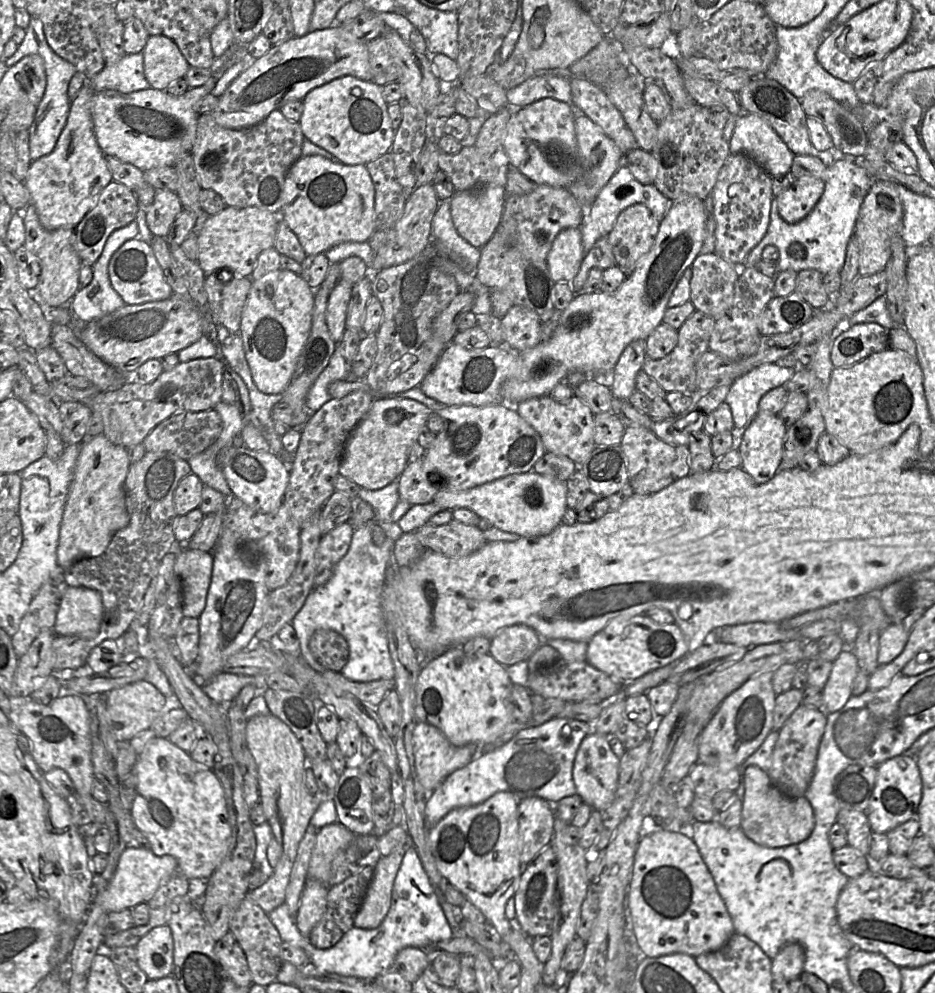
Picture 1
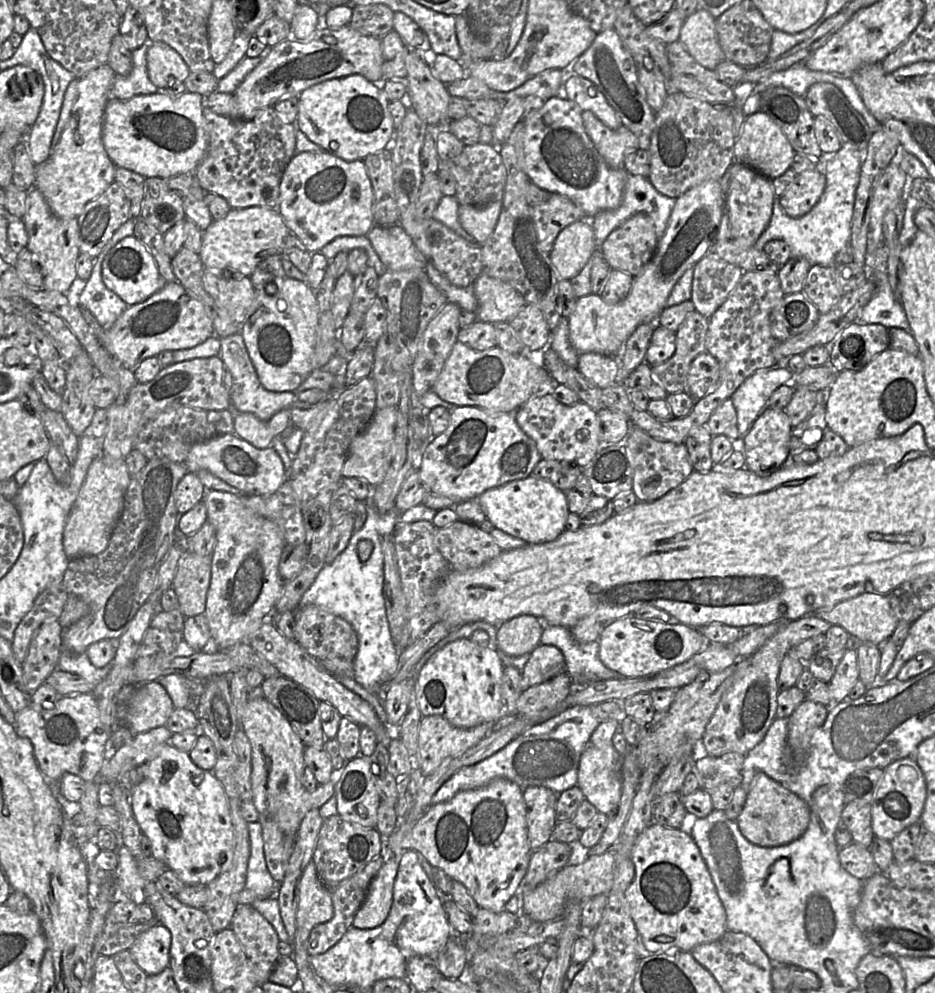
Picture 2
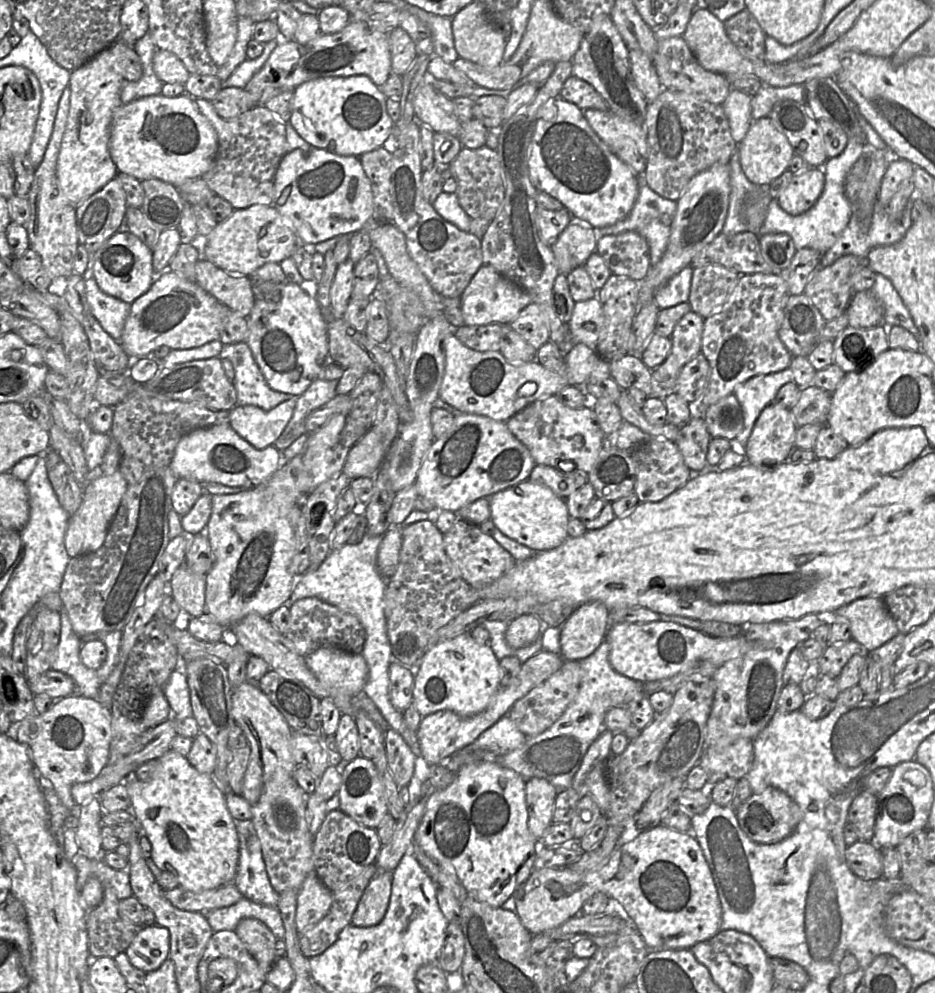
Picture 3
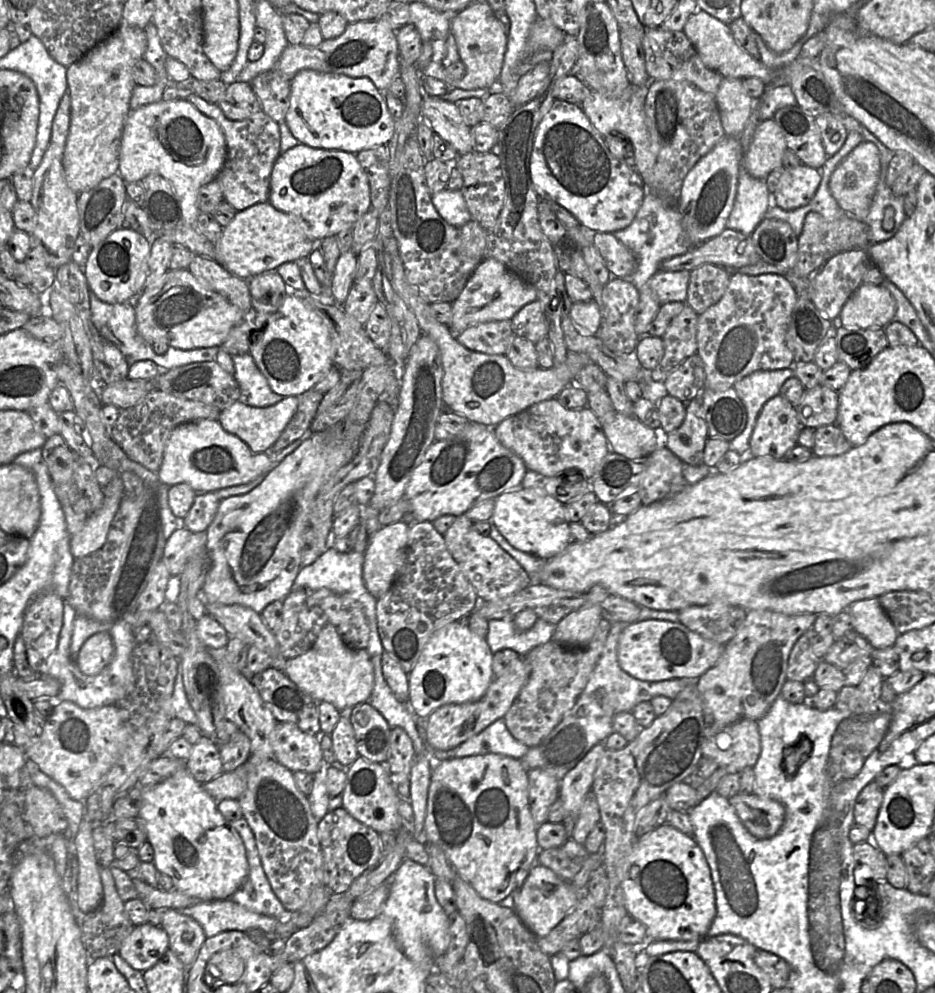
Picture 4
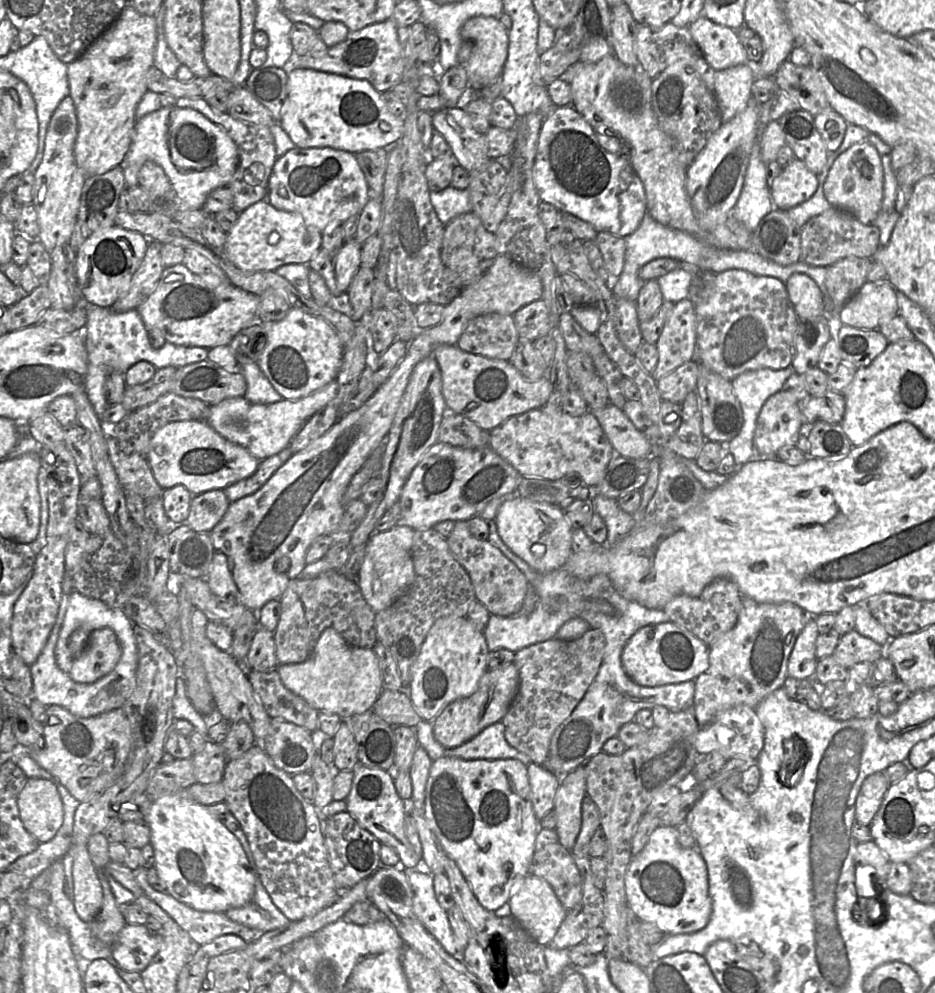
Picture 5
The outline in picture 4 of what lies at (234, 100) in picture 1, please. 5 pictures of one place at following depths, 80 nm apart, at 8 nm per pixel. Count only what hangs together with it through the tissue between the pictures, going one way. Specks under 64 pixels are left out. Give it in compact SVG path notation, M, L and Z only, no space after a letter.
M378 20L348 23L339 37L324 39L316 47L289 44L282 52L275 69L289 78L301 70L344 74L353 78L367 77L377 89L386 92L393 79L400 75L396 31Z

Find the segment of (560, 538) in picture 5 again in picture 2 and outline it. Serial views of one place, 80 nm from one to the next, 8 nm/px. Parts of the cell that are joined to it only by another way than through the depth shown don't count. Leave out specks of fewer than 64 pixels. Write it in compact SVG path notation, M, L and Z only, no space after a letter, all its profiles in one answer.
M530 475L488 489L475 499L495 528L528 544L553 541L566 530L566 521L570 512L566 493L546 479Z

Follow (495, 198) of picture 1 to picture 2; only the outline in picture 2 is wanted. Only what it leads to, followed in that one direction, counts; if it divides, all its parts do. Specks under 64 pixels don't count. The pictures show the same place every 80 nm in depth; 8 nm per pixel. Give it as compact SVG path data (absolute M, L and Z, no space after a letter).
M502 201L485 207L460 205L459 222L478 244L483 244L493 233L502 209Z

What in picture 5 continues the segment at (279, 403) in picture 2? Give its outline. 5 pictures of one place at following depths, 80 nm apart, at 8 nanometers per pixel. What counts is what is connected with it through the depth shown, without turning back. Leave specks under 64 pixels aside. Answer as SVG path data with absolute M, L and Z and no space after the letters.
M256 362L241 365L239 371L245 377L247 390L244 398L259 405L269 405L282 400Z

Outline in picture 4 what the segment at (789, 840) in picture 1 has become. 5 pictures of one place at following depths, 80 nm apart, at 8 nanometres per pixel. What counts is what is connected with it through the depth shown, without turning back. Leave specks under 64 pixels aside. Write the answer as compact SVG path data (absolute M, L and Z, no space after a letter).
M738 792L729 798L746 829L758 839L776 835L785 820L785 806L778 800Z

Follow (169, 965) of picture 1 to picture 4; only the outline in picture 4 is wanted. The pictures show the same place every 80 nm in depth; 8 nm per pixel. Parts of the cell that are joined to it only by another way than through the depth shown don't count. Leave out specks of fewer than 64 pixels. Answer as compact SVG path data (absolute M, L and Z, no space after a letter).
M144 923L134 927L118 954L141 972L153 967L169 949L169 936L161 926Z

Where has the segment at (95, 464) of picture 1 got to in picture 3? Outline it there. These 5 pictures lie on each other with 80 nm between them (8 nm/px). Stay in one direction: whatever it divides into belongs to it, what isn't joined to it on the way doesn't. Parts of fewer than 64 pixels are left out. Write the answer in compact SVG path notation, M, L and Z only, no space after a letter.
M119 470L112 475L97 476L83 487L82 504L69 518L65 535L65 548L71 558L94 552L103 545L109 525L127 488L127 481Z

